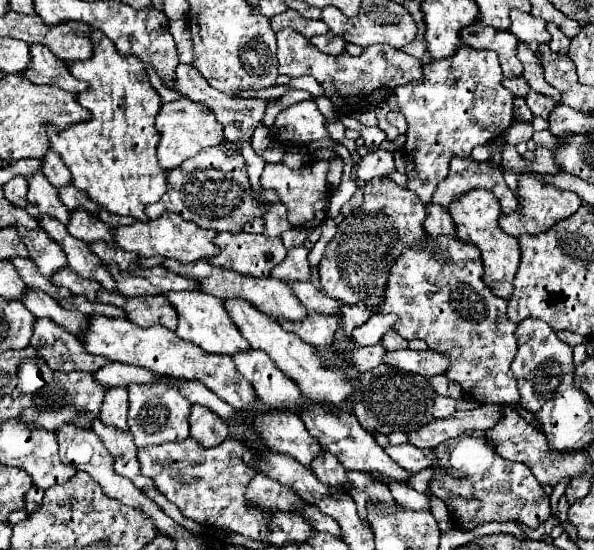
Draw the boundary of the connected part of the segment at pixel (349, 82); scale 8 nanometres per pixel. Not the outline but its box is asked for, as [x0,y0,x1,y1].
[277,28,421,114]

